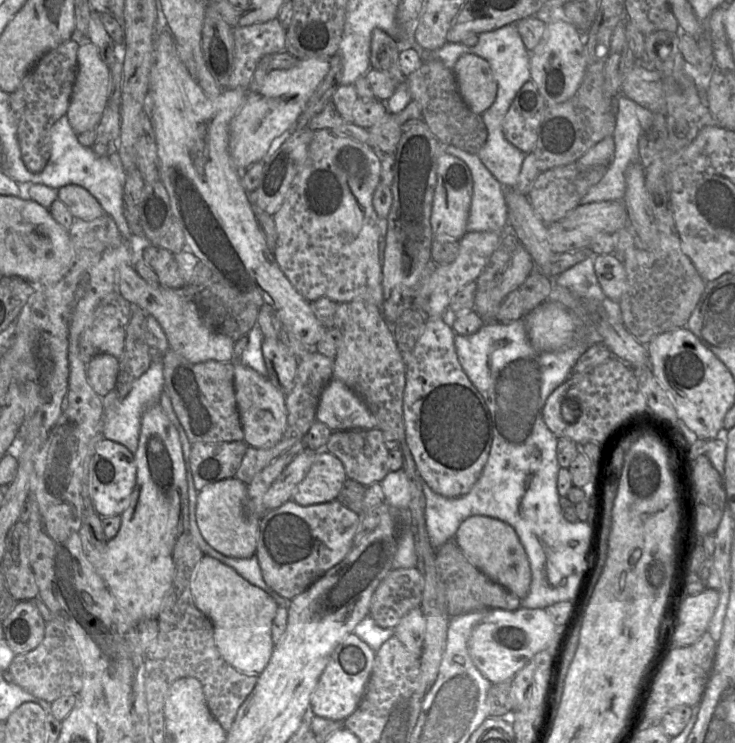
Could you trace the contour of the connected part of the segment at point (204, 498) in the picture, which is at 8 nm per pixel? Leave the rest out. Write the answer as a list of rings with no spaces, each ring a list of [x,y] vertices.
[[[237,478],[211,484],[198,492],[196,521],[199,531],[212,548],[225,556],[249,558],[256,553],[260,520],[247,516],[246,499],[247,484]]]

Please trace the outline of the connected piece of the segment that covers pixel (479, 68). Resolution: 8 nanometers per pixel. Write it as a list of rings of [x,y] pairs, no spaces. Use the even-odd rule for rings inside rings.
[[[466,53],[458,58],[453,72],[464,102],[472,112],[482,115],[497,96],[497,81],[490,64],[477,55]]]

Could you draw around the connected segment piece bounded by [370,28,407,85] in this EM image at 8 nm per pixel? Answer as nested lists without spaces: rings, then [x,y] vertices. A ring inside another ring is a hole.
[[[379,28],[373,30],[370,53],[371,67],[388,75],[397,85],[407,79],[399,66],[400,52],[398,40],[391,38]]]

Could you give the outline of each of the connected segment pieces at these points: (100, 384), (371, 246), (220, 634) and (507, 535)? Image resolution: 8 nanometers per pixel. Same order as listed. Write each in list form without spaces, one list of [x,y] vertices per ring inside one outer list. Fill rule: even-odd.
[[[99,354],[87,362],[87,377],[95,392],[105,397],[116,387],[119,360],[110,354]]]
[[[328,129],[314,131],[313,138],[308,147],[307,155],[300,172],[296,176],[281,207],[272,216],[277,231],[277,243],[273,250],[274,258],[285,277],[306,301],[313,302],[319,298],[328,298],[336,304],[349,304],[355,299],[364,299],[378,307],[381,307],[383,302],[383,287],[382,261],[379,257],[379,230],[377,226],[379,217],[372,202],[374,191],[380,184],[381,165],[381,158],[370,145],[337,134]]]
[[[207,555],[192,572],[191,593],[197,608],[213,625],[215,644],[223,659],[239,671],[258,677],[270,661],[275,647],[271,627],[279,605],[233,568]]]
[[[474,515],[460,524],[453,540],[466,558],[489,579],[521,600],[527,596],[531,584],[530,564],[517,533],[509,524],[491,517]]]

